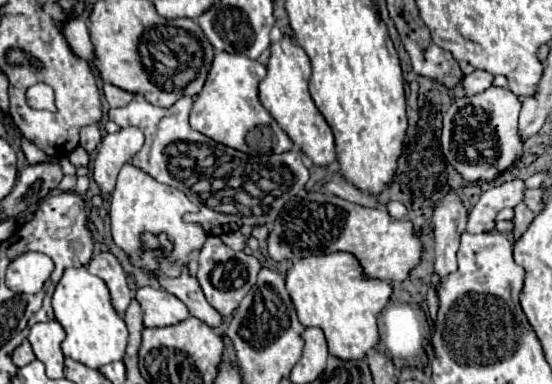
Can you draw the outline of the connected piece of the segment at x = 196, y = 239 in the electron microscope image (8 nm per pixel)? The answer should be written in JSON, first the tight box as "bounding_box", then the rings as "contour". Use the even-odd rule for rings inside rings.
{"bounding_box":[109,164,207,278],"contour":[[[125,164],[119,172],[117,186],[111,194],[111,206],[109,206],[113,240],[129,256],[133,266],[143,268],[153,278],[159,278],[159,276],[177,278],[181,276],[183,268],[189,264],[189,260],[201,250],[201,246],[207,240],[207,234],[201,228],[201,224],[183,222],[183,214],[193,212],[195,208],[197,206],[193,206],[181,190],[149,178],[149,174],[145,174],[133,164]],[[145,232],[151,232],[155,236],[167,234],[169,242],[173,244],[173,250],[167,252],[165,248],[155,248],[155,250],[143,248],[141,234]]]}

